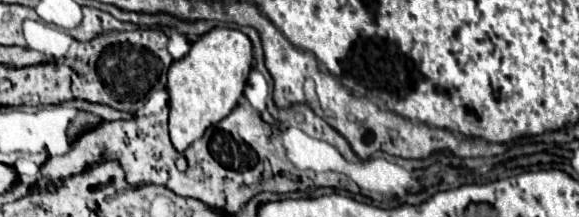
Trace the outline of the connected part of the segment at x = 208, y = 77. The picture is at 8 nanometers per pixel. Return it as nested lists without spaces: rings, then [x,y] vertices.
[[[211,28],[209,32],[205,32],[203,36],[199,36],[193,44],[191,50],[181,58],[175,60],[169,68],[169,80],[167,80],[167,90],[169,90],[169,134],[171,134],[171,142],[173,146],[183,152],[191,142],[199,140],[203,136],[203,132],[211,126],[217,124],[219,120],[223,120],[239,102],[245,82],[249,78],[249,70],[251,70],[251,62],[253,62],[253,50],[251,50],[251,40],[249,36],[245,36],[241,30],[235,28]]]

